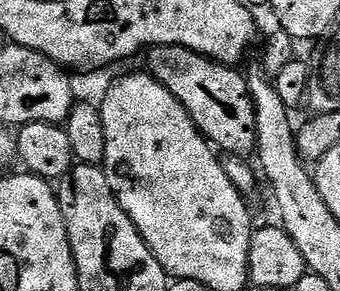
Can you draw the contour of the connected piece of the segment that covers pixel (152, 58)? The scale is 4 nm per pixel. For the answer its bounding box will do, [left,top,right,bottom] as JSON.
[148,46,257,158]

